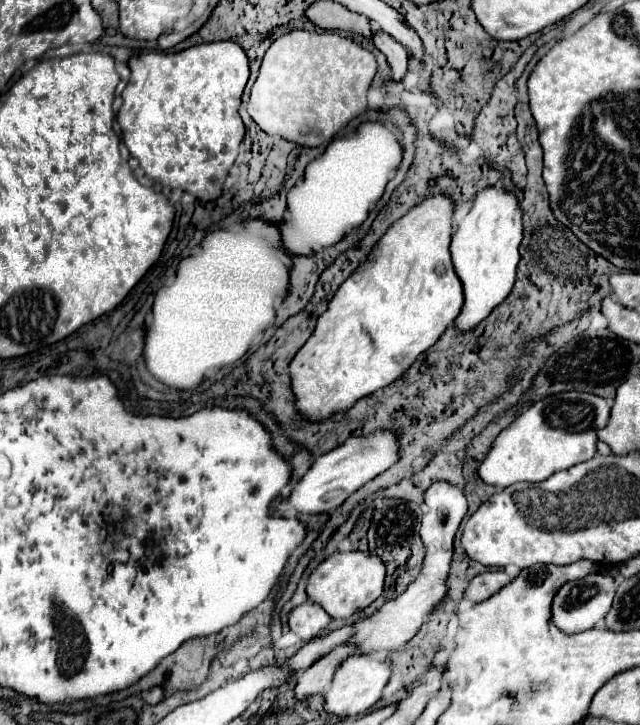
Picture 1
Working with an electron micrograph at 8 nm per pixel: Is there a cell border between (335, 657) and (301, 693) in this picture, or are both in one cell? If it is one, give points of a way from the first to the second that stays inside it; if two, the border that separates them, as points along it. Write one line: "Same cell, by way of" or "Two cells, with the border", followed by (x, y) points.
Same cell, by way of (314, 673)

